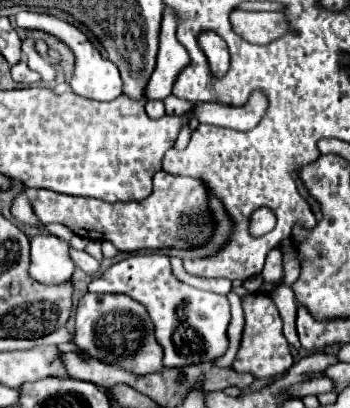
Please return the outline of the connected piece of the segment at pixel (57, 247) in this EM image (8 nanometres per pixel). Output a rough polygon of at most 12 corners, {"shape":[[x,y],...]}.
{"shape":[[31,238],[31,278],[69,282],[75,264],[69,244]]}

